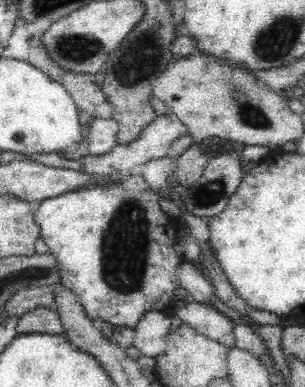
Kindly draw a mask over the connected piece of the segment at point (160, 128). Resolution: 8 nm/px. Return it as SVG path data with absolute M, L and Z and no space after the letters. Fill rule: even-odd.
M170 112L168 115L160 115L132 143L128 143L128 145L120 145L117 143L112 147L112 151L106 153L106 155L86 155L78 159L82 164L80 171L86 174L96 174L104 177L118 175L127 177L136 165L144 165L147 161L167 157L172 143L180 135L186 134L189 134L189 130L181 124L174 113Z

